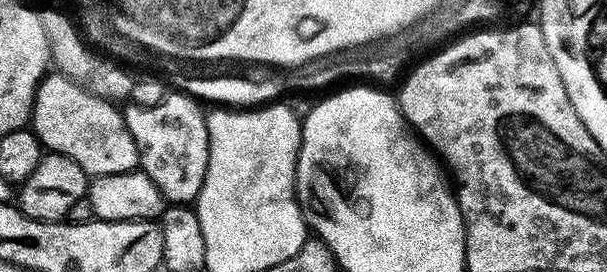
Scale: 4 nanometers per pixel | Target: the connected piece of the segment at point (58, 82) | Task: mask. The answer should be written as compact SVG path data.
M52 72L41 80L40 86L36 90L30 129L40 139L40 145L44 147L45 151L61 154L74 160L89 176L130 172L139 167L140 153L136 147L134 136L130 136L130 132L126 128L123 113L116 109L117 107L108 99L94 96L77 82L71 82L65 74Z

